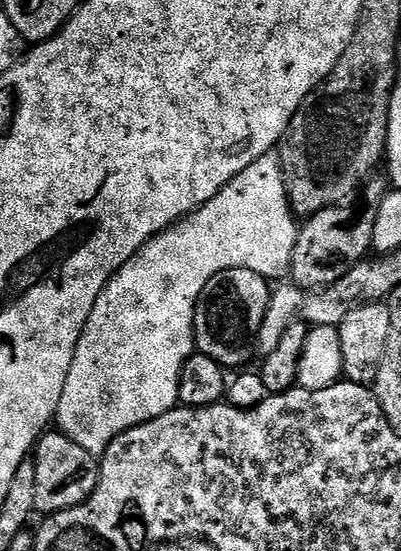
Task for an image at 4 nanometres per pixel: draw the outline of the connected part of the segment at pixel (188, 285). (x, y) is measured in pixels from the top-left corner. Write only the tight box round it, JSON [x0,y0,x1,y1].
[55,152,300,456]

